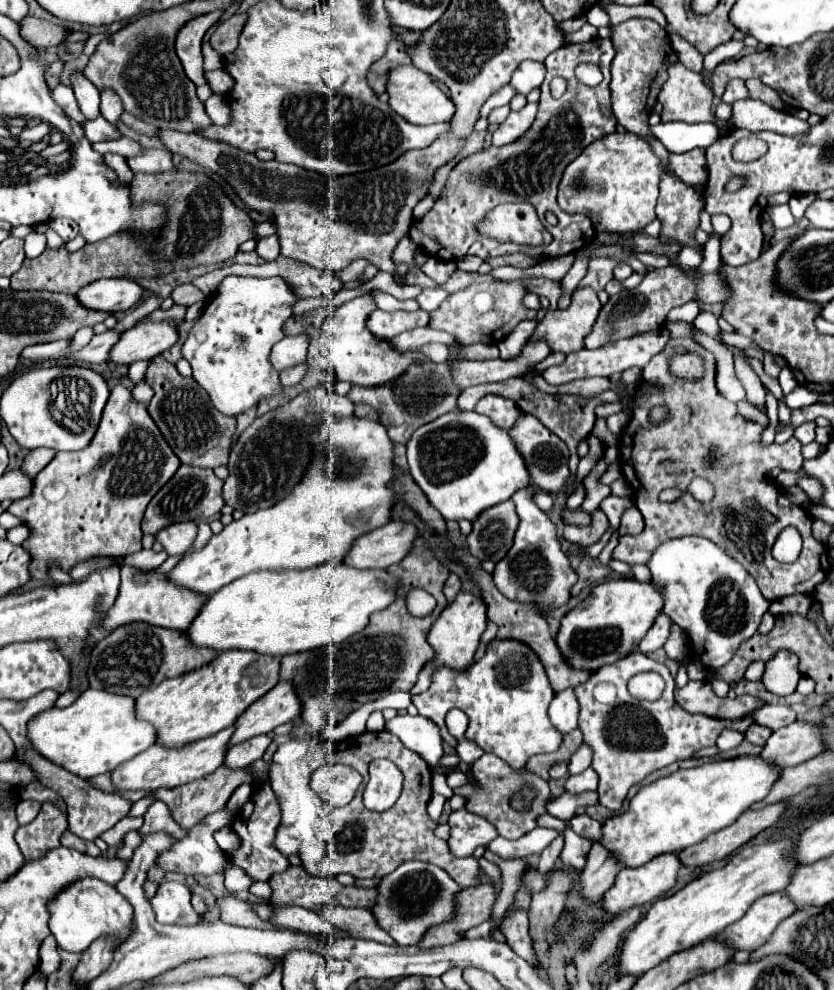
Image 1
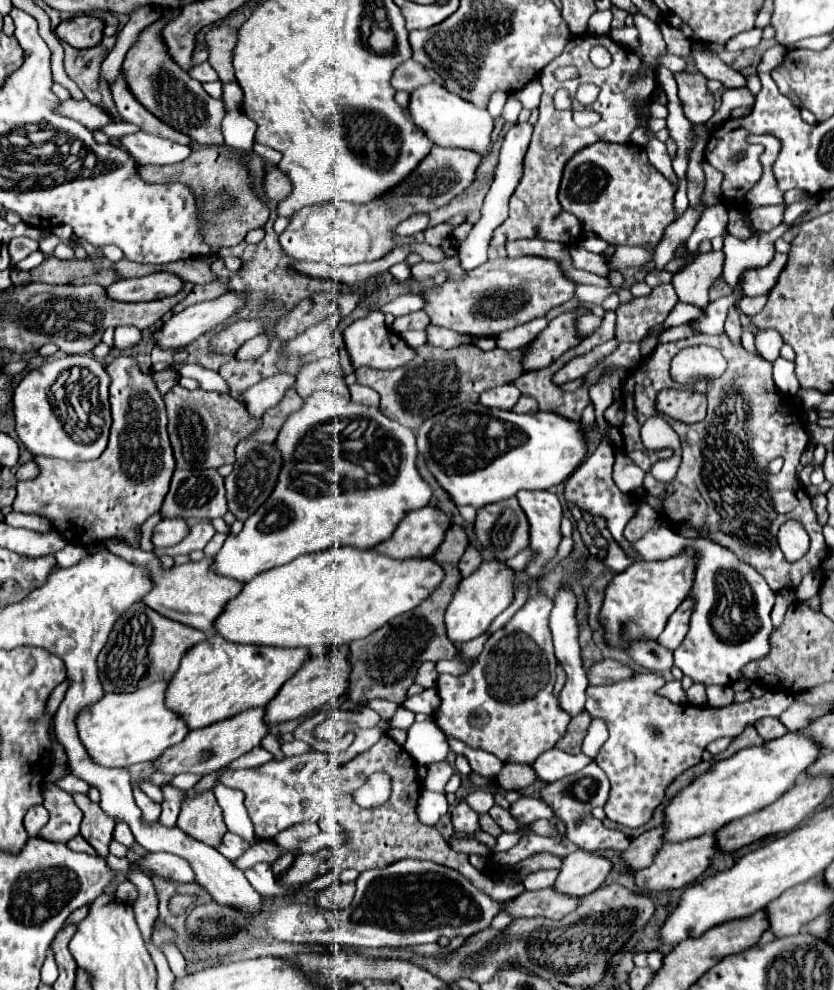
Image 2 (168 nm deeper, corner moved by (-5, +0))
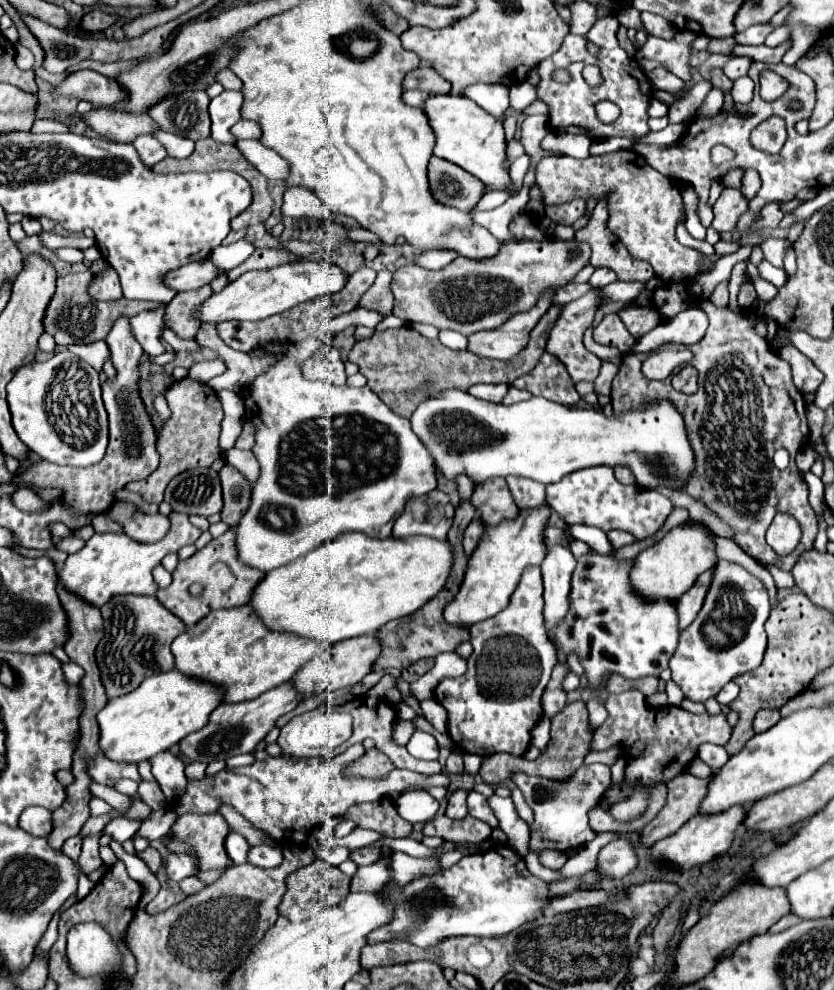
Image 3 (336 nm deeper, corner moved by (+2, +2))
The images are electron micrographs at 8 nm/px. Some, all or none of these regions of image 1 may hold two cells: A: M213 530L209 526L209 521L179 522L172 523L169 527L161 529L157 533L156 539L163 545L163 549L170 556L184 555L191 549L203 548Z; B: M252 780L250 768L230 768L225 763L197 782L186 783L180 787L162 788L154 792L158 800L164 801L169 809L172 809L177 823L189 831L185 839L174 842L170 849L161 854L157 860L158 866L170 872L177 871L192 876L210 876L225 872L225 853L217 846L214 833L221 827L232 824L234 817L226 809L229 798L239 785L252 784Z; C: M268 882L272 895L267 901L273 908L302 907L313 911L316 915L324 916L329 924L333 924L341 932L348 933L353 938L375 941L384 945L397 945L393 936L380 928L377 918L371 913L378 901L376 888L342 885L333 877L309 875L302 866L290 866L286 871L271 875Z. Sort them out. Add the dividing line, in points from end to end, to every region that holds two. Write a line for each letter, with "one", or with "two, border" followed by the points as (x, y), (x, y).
A: two, border (198, 522), (196, 535), (192, 548)
B: two, border (225, 808), (212, 812), (187, 829)
C: two, border (370, 912), (362, 907), (344, 907), (339, 904), (329, 903), (323, 910), (324, 915)

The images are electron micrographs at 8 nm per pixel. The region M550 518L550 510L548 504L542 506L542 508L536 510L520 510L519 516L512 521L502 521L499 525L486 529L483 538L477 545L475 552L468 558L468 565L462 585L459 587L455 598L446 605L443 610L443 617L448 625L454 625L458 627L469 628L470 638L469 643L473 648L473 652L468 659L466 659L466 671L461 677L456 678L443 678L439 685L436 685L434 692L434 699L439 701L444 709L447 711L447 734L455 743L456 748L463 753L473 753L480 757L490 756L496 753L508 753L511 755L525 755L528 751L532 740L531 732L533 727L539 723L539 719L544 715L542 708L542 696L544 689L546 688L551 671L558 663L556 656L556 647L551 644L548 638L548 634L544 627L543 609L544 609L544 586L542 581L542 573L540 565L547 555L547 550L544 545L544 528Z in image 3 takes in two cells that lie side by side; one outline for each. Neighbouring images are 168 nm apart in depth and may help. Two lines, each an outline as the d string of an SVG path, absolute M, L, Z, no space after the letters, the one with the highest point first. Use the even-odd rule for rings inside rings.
M548 504L536 510L520 510L519 516L512 521L502 521L499 525L486 529L483 538L477 545L475 552L468 558L468 565L462 585L459 587L455 598L446 605L443 610L443 617L448 625L470 628L475 623L494 617L495 614L503 611L510 603L511 594L519 584L524 569L531 566L540 566L543 558L547 555L544 545L544 528L550 518Z
M540 566L524 569L519 584L511 594L510 603L494 617L475 623L469 628L469 643L473 652L466 659L466 671L461 677L443 678L436 685L434 699L447 711L447 734L463 753L473 753L480 757L496 753L525 755L532 740L533 727L544 715L542 696L551 671L558 663L556 647L551 644L544 627L544 586Z

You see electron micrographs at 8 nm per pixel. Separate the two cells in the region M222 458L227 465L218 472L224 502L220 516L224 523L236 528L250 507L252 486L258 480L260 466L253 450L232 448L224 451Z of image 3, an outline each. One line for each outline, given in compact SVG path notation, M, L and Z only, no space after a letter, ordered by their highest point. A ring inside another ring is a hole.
M236 448L224 451L222 458L228 466L233 466L243 473L250 484L254 485L260 474L260 466L253 450L240 450Z
M224 466L218 472L222 486L224 506L221 510L221 519L230 527L236 528L241 518L250 507L252 499L252 484L243 473L233 466Z

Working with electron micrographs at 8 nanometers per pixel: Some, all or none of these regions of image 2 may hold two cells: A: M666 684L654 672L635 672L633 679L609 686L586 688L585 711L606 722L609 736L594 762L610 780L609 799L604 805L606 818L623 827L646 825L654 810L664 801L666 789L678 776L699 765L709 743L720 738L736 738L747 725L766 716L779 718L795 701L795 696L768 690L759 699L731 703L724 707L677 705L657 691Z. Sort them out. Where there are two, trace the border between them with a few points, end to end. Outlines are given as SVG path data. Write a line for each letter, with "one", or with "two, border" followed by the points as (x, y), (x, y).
A: one

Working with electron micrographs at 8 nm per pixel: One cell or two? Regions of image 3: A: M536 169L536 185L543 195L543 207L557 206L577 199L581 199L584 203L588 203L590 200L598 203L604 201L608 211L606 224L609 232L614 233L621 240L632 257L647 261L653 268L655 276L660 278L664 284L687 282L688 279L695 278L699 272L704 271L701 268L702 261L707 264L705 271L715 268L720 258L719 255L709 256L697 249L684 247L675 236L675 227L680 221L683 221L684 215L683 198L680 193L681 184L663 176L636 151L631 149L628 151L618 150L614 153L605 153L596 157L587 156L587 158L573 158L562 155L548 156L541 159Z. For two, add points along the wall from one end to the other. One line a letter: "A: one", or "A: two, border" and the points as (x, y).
A: one

